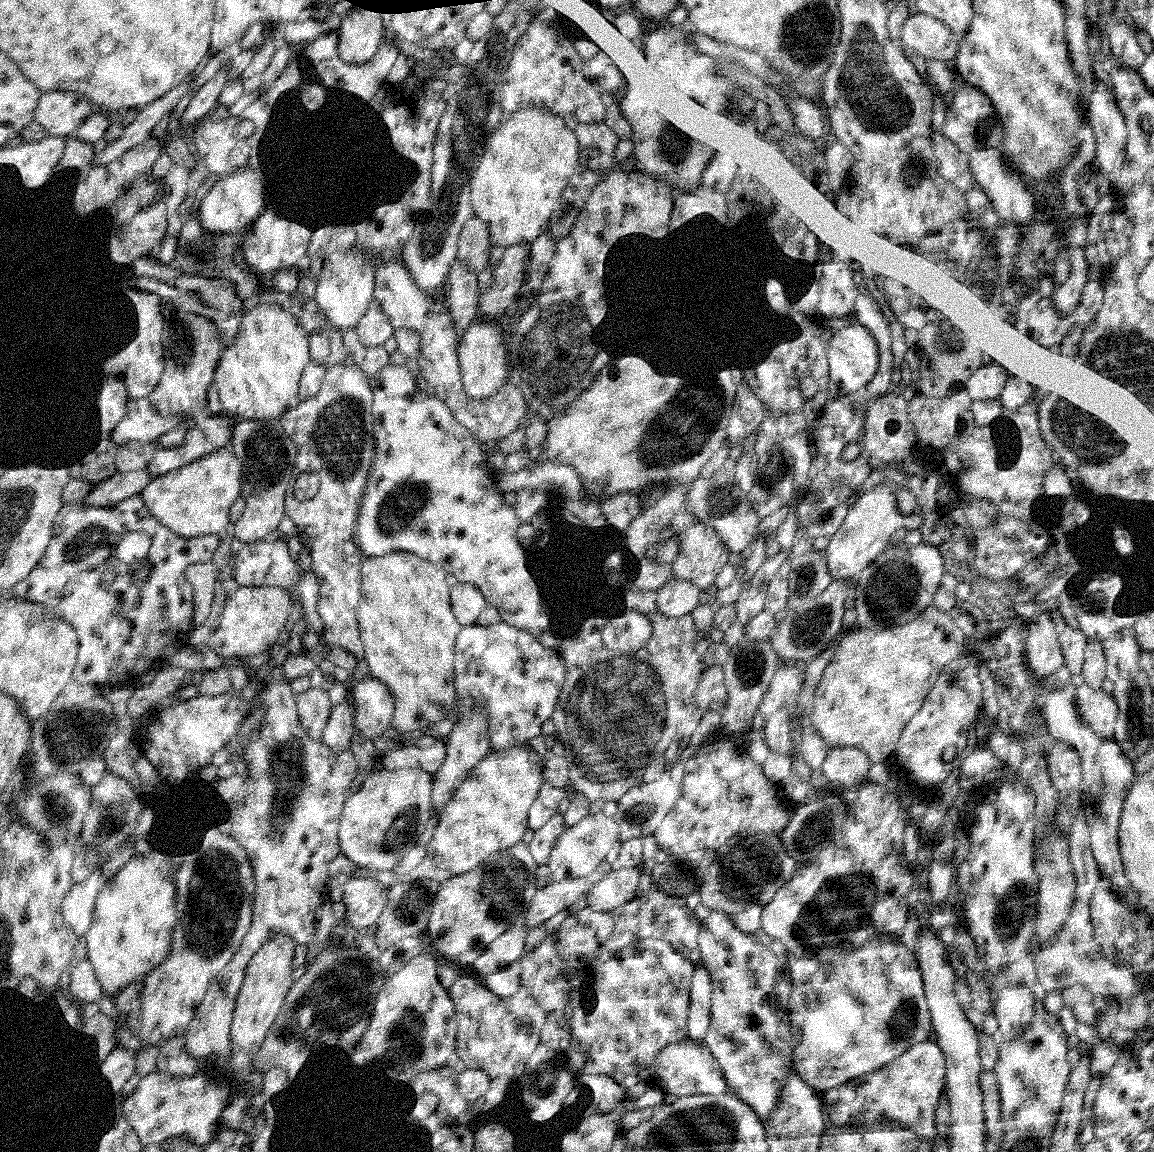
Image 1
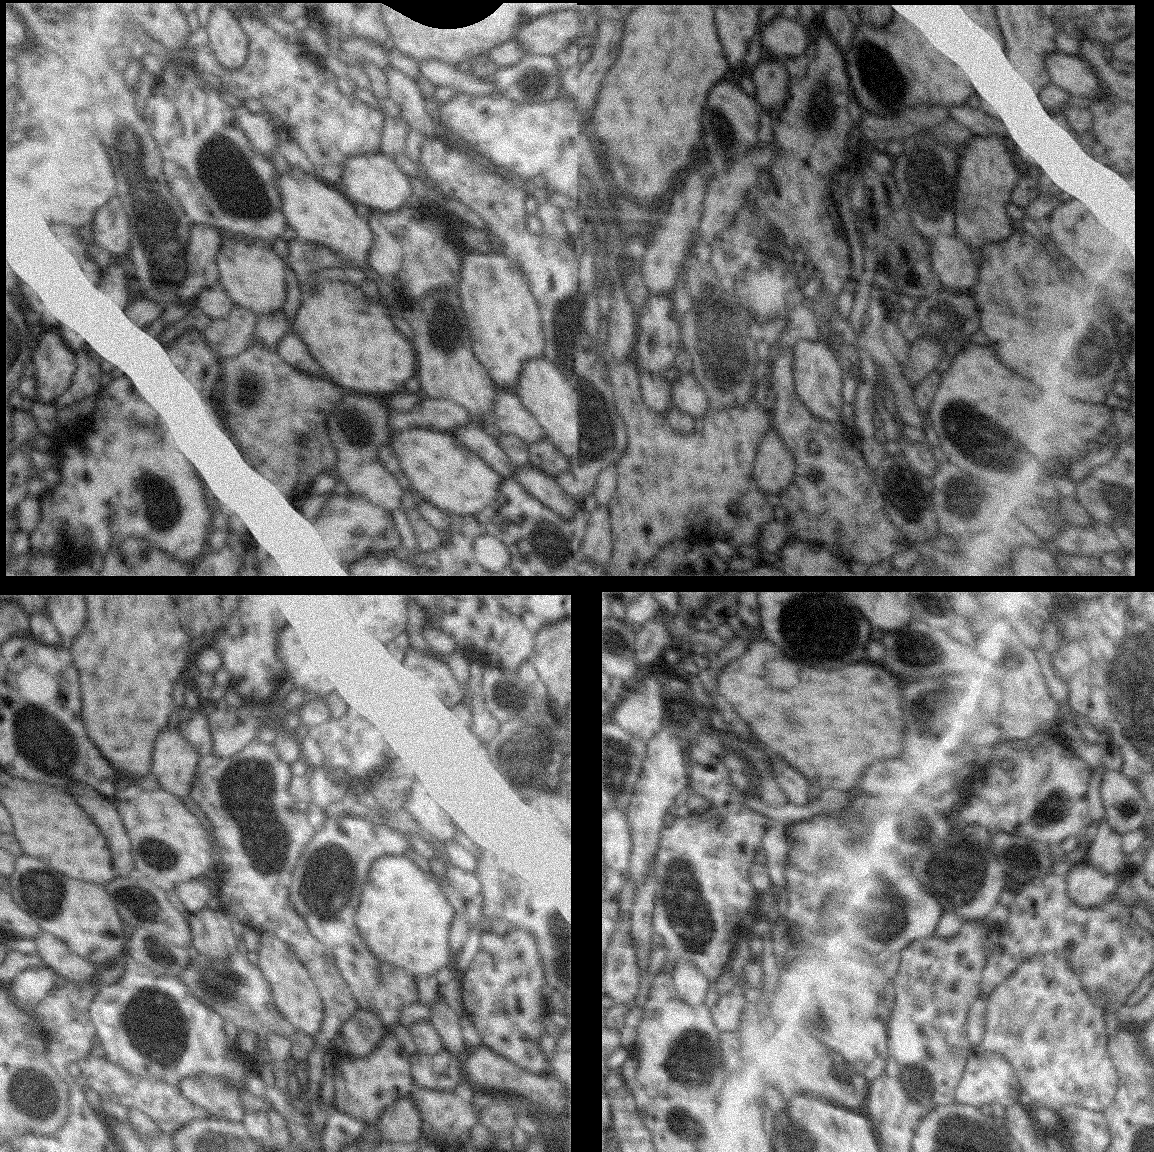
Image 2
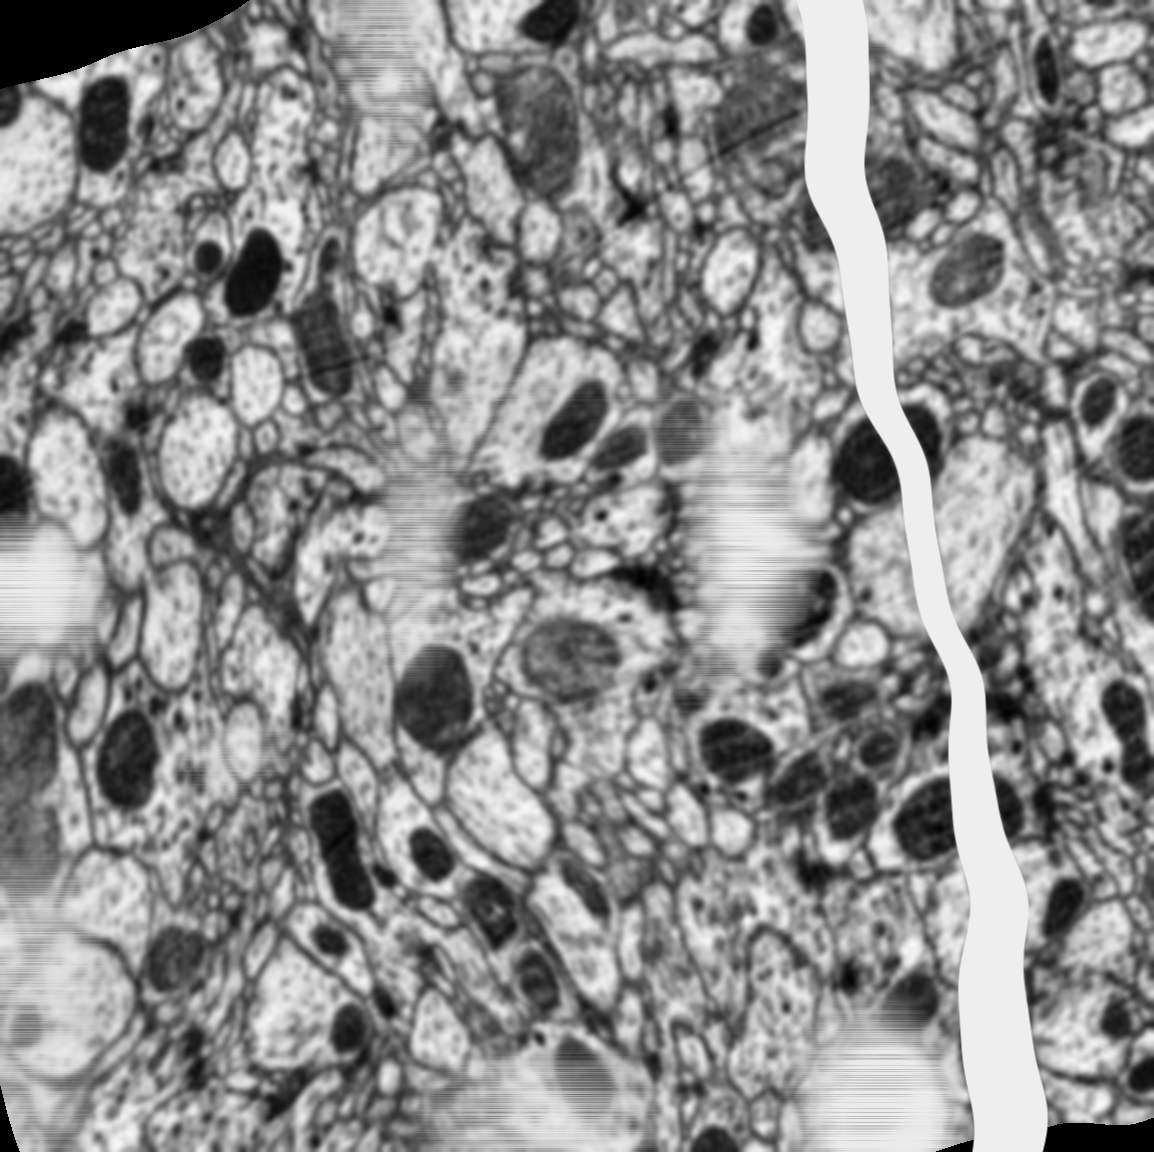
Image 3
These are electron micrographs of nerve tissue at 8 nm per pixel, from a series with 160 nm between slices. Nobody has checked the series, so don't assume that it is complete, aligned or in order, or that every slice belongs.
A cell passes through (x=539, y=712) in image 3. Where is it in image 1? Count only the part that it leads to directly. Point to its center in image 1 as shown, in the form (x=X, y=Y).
(x=546, y=804)

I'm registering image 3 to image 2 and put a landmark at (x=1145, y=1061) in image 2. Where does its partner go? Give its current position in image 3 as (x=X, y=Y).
(x=697, y=1063)

